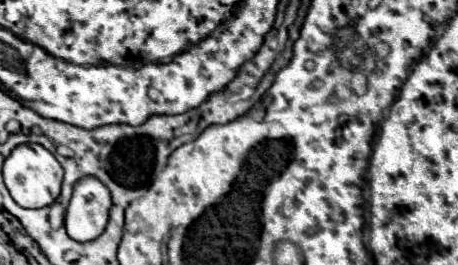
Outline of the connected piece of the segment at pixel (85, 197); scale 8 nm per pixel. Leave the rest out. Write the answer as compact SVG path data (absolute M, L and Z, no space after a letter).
M96 176L80 178L66 210L68 236L78 242L98 238L106 228L110 206L110 190Z

